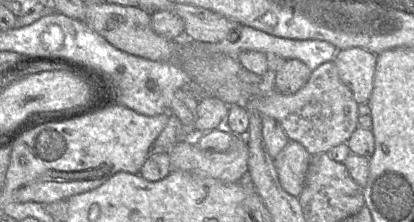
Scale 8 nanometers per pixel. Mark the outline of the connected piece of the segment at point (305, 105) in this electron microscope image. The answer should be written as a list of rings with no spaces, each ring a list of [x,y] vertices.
[[[334,61],[321,64],[310,74],[306,84],[296,93],[285,95],[277,90],[271,94],[252,98],[246,105],[246,110],[255,110],[262,116],[276,119],[282,126],[289,140],[302,144],[310,155],[328,152],[331,148],[347,143],[354,130],[358,127],[358,106],[349,89],[339,77]]]

